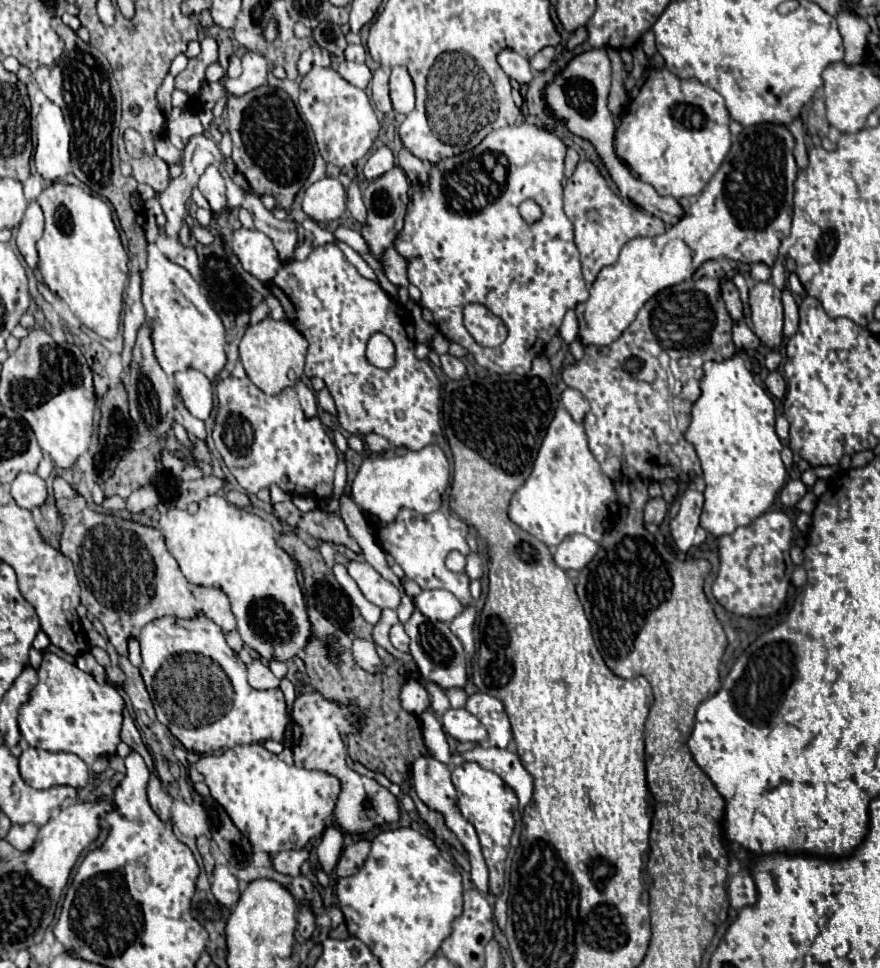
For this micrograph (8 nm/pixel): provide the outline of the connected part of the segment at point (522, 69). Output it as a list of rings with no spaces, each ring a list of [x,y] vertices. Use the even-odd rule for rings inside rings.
[[[504,48],[500,54],[498,54],[498,64],[500,68],[514,80],[518,80],[520,84],[526,84],[530,82],[532,74],[530,74],[530,68],[528,68],[528,60],[524,56],[520,56],[518,52],[514,52],[512,48]]]

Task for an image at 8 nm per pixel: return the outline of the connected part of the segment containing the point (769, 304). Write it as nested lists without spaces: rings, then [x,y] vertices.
[[[758,282],[750,290],[752,308],[752,330],[768,348],[778,348],[784,340],[784,312],[780,302],[780,292],[772,282]]]

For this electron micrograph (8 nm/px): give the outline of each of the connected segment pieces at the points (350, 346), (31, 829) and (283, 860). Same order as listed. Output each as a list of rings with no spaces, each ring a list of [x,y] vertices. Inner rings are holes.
[[[326,244],[312,254],[298,262],[290,260],[286,262],[274,280],[268,284],[270,292],[280,300],[288,320],[304,334],[308,340],[308,354],[306,354],[306,376],[318,376],[326,382],[326,388],[334,396],[336,408],[338,408],[338,422],[344,430],[348,430],[354,436],[368,436],[370,432],[376,432],[384,436],[392,446],[402,446],[412,452],[422,450],[430,444],[442,444],[440,391],[441,384],[428,364],[428,360],[418,360],[414,356],[414,324],[404,310],[404,306],[396,304],[378,282],[364,278],[342,254],[342,250],[336,244]],[[374,332],[382,332],[392,338],[396,346],[396,364],[390,370],[374,368],[366,362],[364,350],[366,342]]]
[[[14,824],[14,826],[10,828],[6,840],[8,840],[16,850],[24,852],[24,850],[28,850],[28,848],[34,844],[36,834],[38,834],[38,826],[34,826],[34,824],[22,824],[22,826]]]
[[[288,850],[285,852],[280,852],[272,866],[280,872],[280,874],[288,874],[288,876],[300,876],[300,866],[302,862],[308,858],[308,850]]]

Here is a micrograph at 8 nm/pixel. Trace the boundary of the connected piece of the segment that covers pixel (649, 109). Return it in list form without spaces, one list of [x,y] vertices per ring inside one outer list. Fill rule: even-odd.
[[[648,68],[636,82],[622,122],[615,133],[615,151],[642,182],[652,184],[660,196],[698,196],[708,180],[716,174],[722,160],[730,150],[730,114],[724,106],[724,98],[700,84],[698,80],[680,80],[666,68]]]

